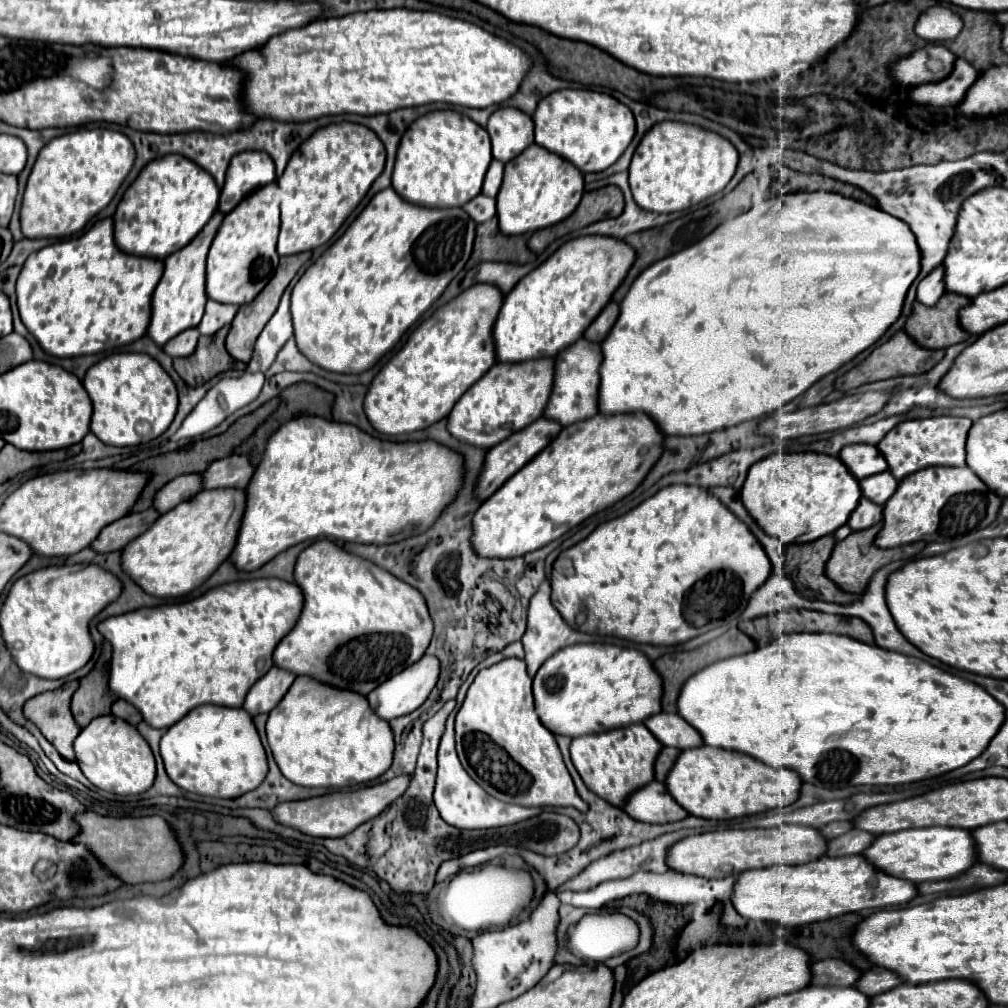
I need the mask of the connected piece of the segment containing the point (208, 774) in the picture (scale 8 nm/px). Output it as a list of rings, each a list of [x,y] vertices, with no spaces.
[[[197,706],[161,738],[161,758],[167,776],[183,790],[211,796],[237,798],[257,788],[267,774],[267,756],[251,716],[243,708]]]

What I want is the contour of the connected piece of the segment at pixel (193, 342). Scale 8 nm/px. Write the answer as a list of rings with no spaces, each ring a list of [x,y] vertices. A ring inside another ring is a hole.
[[[191,328],[191,330],[181,332],[181,336],[175,336],[173,340],[169,340],[169,344],[165,344],[163,350],[171,358],[185,358],[185,356],[193,354],[193,350],[197,346],[197,340],[199,340],[199,330]]]

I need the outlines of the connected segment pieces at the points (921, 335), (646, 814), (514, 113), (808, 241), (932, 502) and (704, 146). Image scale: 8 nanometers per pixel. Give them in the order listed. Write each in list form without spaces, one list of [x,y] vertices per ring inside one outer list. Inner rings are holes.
[[[945,292],[935,306],[915,302],[905,330],[923,348],[949,348],[969,338],[959,322],[959,308],[967,304],[971,300],[955,292]]]
[[[649,782],[647,786],[635,790],[621,806],[633,820],[649,822],[649,824],[665,824],[675,822],[687,816],[687,812],[669,796],[663,782]]]
[[[499,108],[491,114],[487,132],[493,144],[493,158],[507,164],[533,144],[533,120],[517,108]]]
[[[795,192],[781,196],[779,202],[781,206],[775,214],[771,214],[765,206],[763,214],[755,216],[755,208],[751,208],[745,214],[721,222],[697,244],[651,264],[635,278],[623,302],[619,304],[617,322],[609,330],[607,338],[601,342],[603,360],[599,368],[599,414],[647,414],[663,436],[701,436],[725,430],[741,422],[777,412],[781,406],[809,390],[817,380],[835,372],[837,368],[853,360],[859,352],[875,344],[885,334],[885,330],[899,318],[905,294],[921,270],[921,254],[915,242],[915,234],[905,222],[881,212],[879,208],[833,192]]]
[[[967,466],[963,468],[923,468],[921,472],[915,472],[913,476],[905,476],[903,482],[899,482],[897,492],[887,500],[883,508],[883,528],[879,530],[875,544],[879,548],[895,548],[911,542],[947,542],[951,538],[963,536],[971,530],[975,530],[981,520],[987,516],[987,504],[989,504],[989,488],[983,484],[983,480],[971,472]]]
[[[659,122],[639,142],[631,166],[629,184],[635,202],[655,214],[687,210],[719,194],[735,174],[739,154],[735,146],[709,130],[683,122]]]

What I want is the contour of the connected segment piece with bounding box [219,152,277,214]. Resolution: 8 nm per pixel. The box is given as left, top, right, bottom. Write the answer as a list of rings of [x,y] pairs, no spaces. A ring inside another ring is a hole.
[[[241,152],[239,156],[233,156],[221,190],[219,210],[223,214],[231,212],[247,194],[275,180],[275,164],[267,152]]]

